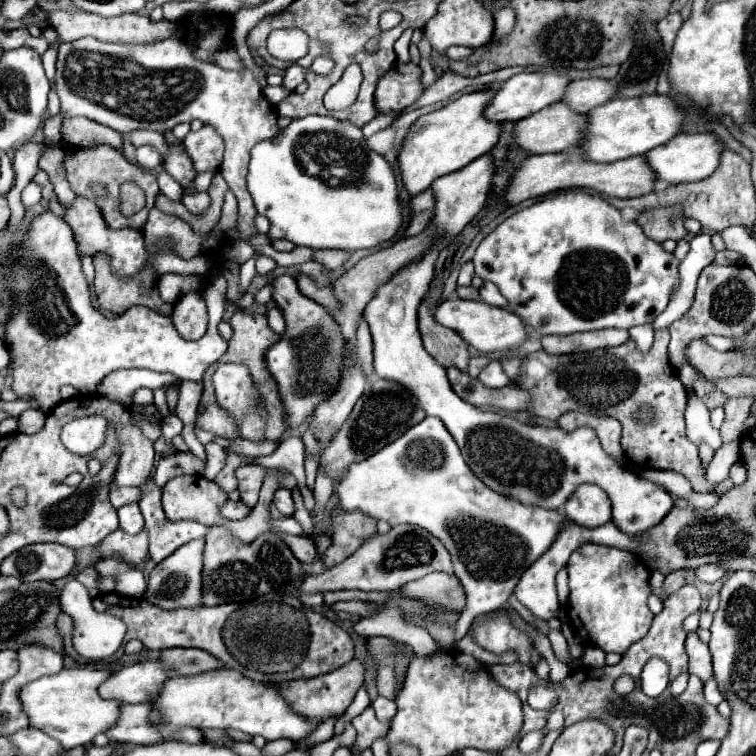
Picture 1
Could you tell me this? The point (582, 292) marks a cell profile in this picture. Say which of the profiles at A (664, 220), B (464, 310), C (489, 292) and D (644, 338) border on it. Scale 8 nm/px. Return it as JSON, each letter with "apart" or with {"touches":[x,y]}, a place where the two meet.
{"A":{"touches":[646,234]},"B":{"touches":[519,317]},"C":{"touches":[499,291]},"D":{"touches":[641,324]}}

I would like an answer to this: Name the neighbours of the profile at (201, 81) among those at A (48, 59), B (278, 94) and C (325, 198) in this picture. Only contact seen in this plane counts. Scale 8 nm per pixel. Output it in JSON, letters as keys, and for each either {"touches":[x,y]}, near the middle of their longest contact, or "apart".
{"A":{"touches":[56,62]},"B":{"touches":[266,99]},"C":{"touches":[247,168]}}

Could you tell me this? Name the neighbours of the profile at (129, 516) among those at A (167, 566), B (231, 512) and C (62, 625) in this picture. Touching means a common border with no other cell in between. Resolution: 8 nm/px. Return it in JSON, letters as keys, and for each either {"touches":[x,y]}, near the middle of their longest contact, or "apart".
{"A":"apart","B":"apart","C":"apart"}

